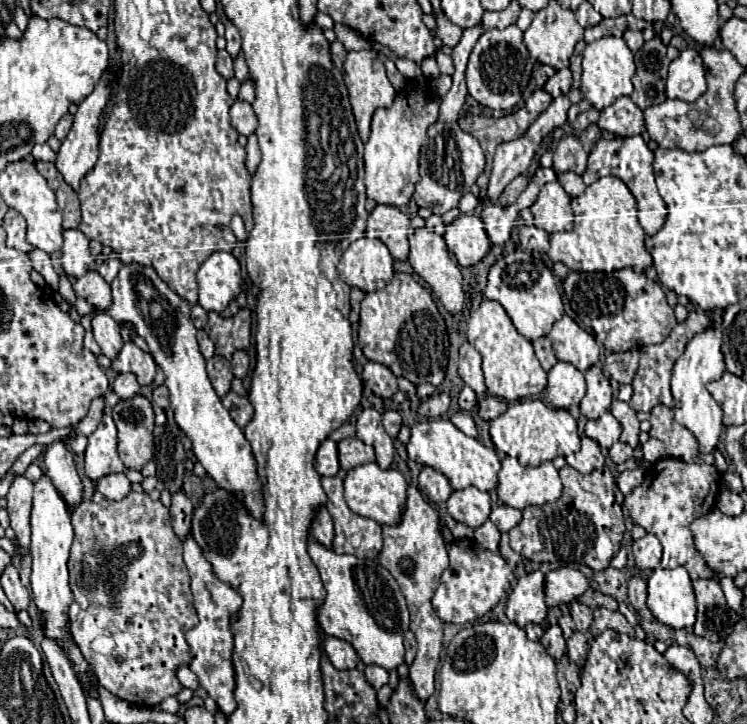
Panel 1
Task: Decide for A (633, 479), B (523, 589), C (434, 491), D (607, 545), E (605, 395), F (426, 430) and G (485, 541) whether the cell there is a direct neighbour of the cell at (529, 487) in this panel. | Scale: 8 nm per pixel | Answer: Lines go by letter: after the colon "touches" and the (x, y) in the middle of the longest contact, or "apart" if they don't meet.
A: apart
B: apart
C: apart
D: touches (549, 502)
E: apart
F: touches (497, 473)
G: apart

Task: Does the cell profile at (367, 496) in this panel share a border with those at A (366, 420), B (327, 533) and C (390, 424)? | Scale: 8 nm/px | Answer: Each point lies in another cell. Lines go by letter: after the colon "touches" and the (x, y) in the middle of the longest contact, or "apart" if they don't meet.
A: touches (381, 467)
B: apart
C: apart

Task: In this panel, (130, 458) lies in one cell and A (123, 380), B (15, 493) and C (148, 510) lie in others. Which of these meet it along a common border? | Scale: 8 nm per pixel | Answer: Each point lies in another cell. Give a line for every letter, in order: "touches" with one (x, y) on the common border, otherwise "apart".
A: touches (129, 398)
B: apart
C: apart

